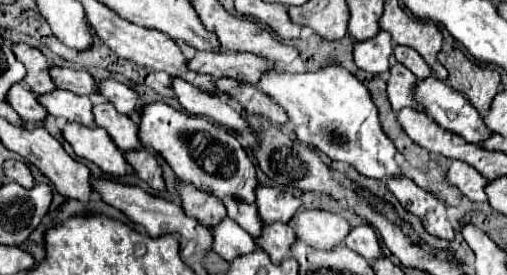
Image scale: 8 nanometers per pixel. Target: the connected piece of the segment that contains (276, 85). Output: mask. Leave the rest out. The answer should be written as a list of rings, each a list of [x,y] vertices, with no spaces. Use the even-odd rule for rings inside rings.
[[[326,65],[318,71],[308,73],[270,69],[260,75],[254,87],[286,111],[298,141],[316,147],[332,161],[350,163],[358,173],[372,179],[402,175],[400,167],[394,161],[396,147],[380,127],[378,111],[370,99],[368,89],[344,67]]]

